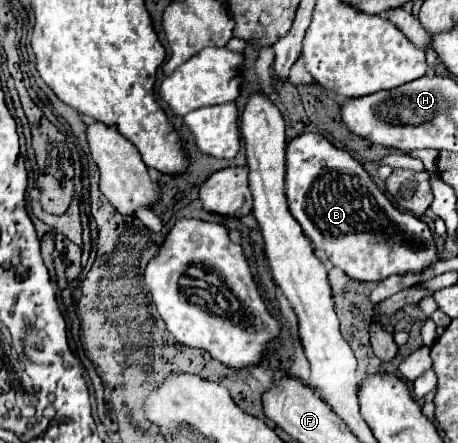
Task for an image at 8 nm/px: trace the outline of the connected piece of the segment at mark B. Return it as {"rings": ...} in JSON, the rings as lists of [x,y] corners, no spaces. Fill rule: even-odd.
{"rings":[[[303,132],[289,140],[285,158],[289,212],[313,246],[349,278],[381,282],[395,274],[421,274],[437,258],[429,226],[413,214],[399,212],[349,152],[335,148],[321,134]]]}

